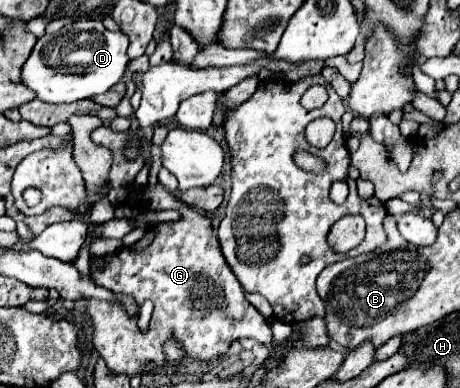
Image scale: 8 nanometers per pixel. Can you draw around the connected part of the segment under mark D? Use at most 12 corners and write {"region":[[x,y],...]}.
{"region":[[101,21],[43,35],[21,71],[47,103],[125,83],[129,39]]}

